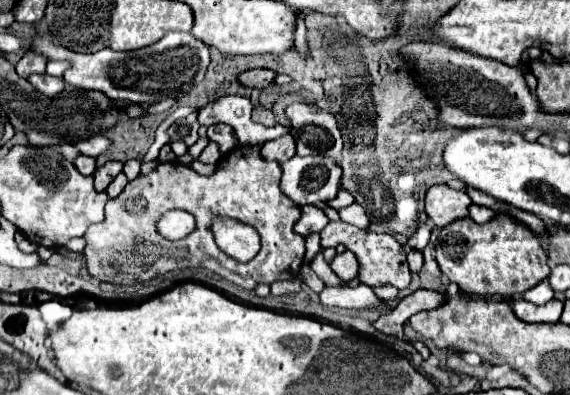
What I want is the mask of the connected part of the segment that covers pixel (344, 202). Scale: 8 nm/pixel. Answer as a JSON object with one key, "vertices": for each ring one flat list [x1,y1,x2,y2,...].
{"vertices":[[340,190,340,192,338,192,338,196,336,196,336,198,332,198,332,200,328,200,326,204,328,204,330,208,334,208,334,210,340,210,340,208,350,206,352,202,354,202,354,198,352,198,346,190]]}

